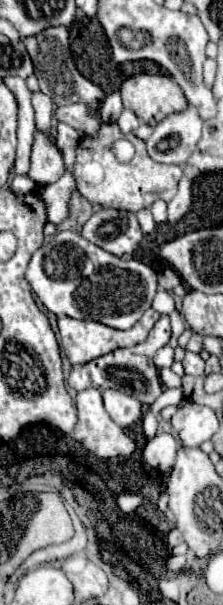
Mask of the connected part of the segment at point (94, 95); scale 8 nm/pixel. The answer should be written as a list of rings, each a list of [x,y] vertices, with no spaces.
[[[63,25],[47,27],[45,31],[41,31],[37,35],[25,37],[23,43],[27,47],[31,61],[33,61],[35,75],[39,79],[41,91],[45,95],[49,95],[55,105],[69,105],[69,103],[75,103],[75,101],[87,101],[93,111],[99,109],[101,99],[103,99],[103,91],[77,71],[73,57],[69,53],[69,31],[67,31],[67,27],[63,27]]]

